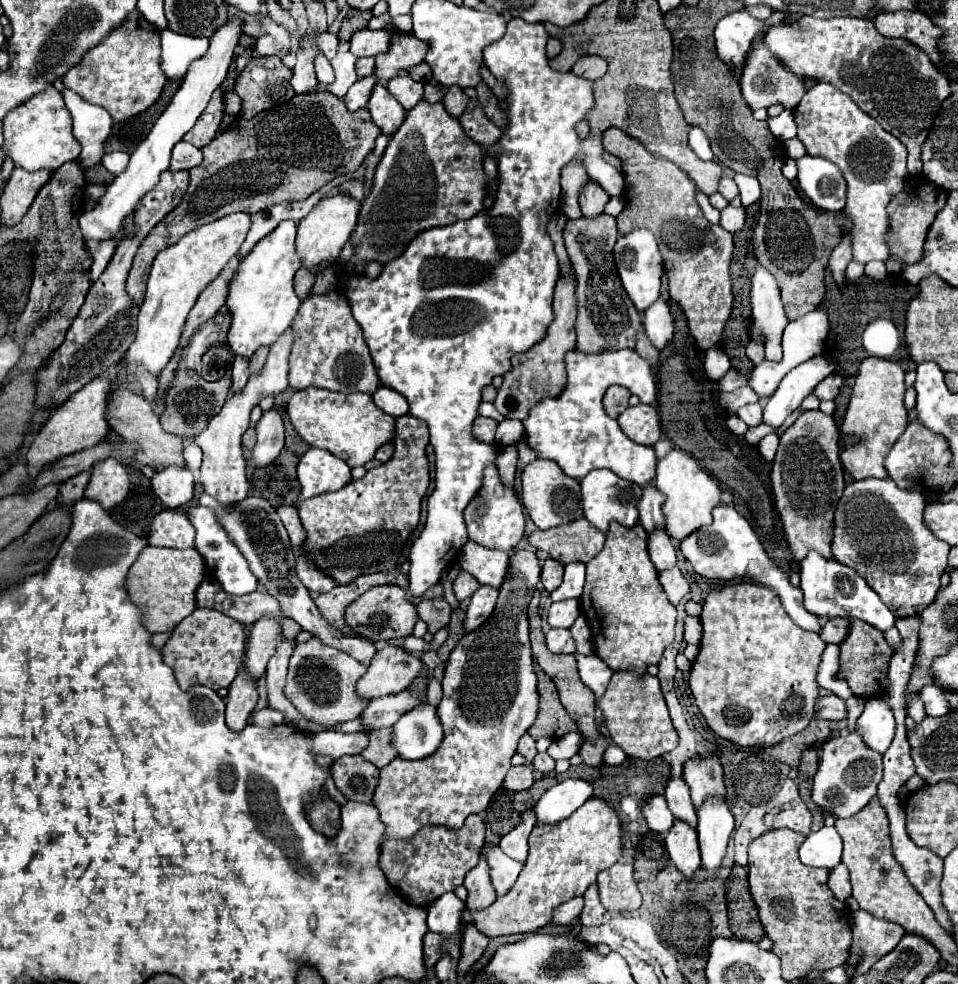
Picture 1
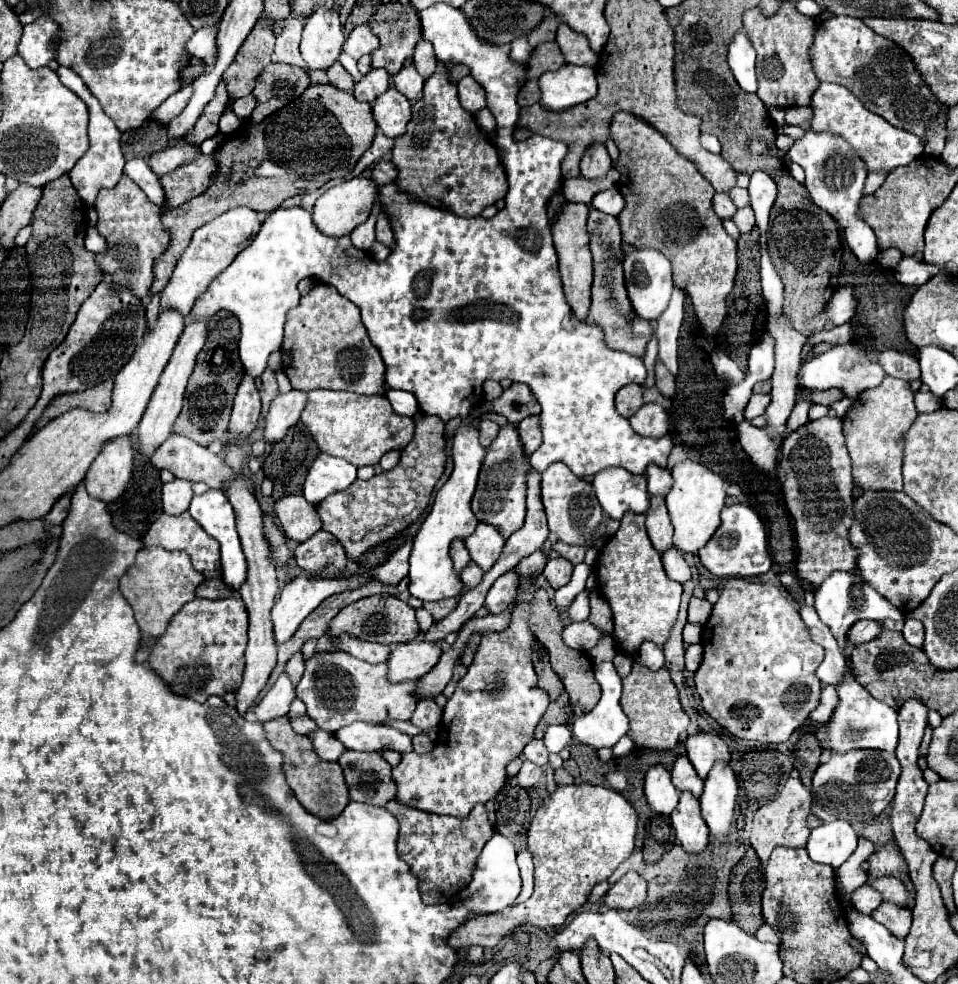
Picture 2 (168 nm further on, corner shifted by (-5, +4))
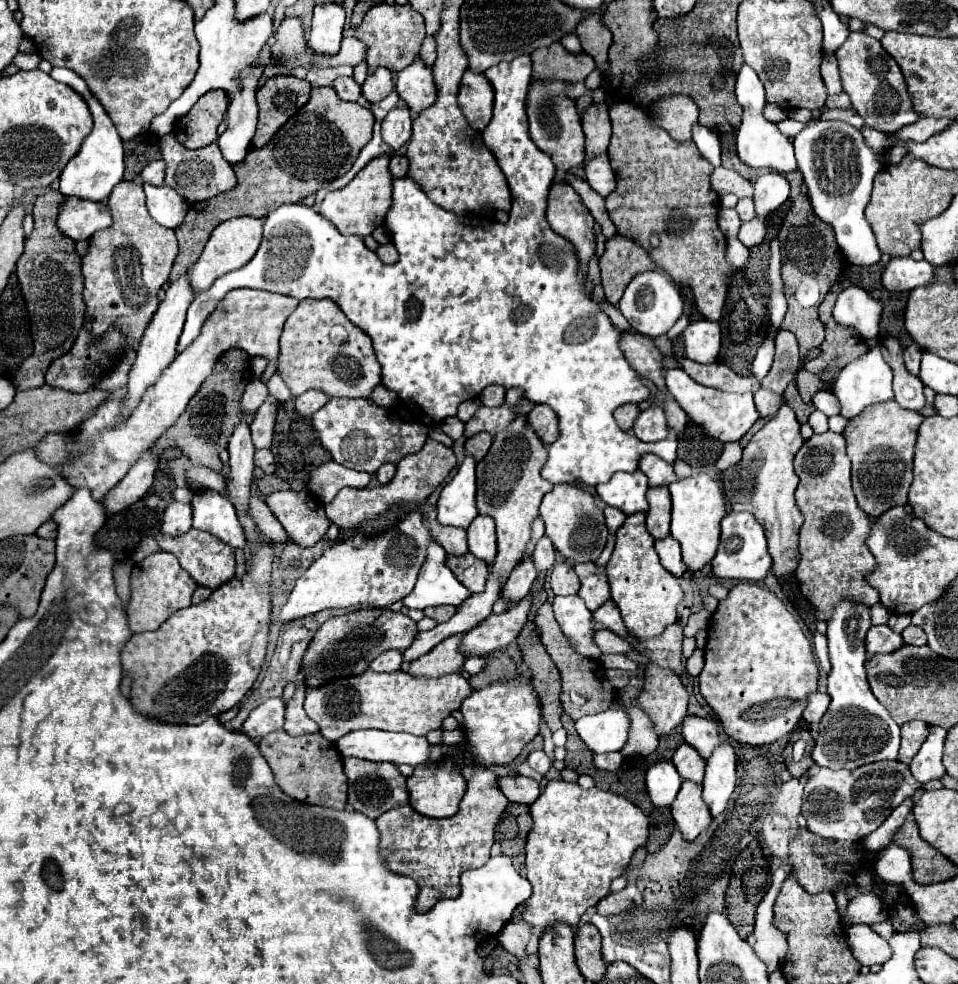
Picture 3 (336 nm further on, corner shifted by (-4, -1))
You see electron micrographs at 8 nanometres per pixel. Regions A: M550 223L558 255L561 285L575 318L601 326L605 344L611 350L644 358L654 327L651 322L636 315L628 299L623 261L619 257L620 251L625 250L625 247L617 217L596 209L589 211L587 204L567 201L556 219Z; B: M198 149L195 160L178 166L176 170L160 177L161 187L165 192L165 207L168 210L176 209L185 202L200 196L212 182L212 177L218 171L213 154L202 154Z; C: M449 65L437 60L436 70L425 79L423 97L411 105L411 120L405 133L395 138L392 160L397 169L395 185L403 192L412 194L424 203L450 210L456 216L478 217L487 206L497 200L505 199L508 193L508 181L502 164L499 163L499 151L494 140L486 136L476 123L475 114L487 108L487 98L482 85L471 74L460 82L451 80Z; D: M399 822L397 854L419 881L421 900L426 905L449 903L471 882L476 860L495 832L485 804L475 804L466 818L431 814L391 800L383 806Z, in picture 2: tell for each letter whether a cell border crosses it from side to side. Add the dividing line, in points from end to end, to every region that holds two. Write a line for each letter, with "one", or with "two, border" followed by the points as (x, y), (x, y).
A: two, border (589, 211), (586, 231), (592, 256), (592, 283), (590, 286), (588, 319)
B: one
C: two, border (457, 83), (459, 103), (474, 115)
D: one

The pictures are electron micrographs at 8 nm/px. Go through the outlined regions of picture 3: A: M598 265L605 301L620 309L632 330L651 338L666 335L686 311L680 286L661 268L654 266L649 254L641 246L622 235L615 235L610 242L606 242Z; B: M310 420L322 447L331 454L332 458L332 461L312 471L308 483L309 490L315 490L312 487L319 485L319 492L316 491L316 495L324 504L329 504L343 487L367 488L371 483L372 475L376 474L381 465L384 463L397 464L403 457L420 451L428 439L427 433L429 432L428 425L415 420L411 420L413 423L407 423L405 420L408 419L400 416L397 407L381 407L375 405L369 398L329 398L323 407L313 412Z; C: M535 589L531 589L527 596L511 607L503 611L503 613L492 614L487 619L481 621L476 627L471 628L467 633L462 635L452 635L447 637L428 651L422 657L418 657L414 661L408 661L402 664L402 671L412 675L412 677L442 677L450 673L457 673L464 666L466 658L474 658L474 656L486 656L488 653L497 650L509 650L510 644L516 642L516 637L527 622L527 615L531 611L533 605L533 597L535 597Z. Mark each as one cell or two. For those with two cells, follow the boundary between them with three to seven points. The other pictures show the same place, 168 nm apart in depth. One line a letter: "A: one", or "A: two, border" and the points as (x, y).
A: two, border (654, 267), (638, 272), (627, 283), (617, 306)
B: two, border (332, 461), (334, 460), (348, 468), (365, 471), (371, 476)
C: two, border (463, 634), (459, 640), (458, 651), (465, 658)

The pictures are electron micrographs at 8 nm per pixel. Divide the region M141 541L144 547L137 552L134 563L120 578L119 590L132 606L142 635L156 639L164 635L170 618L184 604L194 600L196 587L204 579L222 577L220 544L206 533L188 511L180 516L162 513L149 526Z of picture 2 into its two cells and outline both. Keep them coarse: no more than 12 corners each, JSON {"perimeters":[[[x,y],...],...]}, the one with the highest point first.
{"perimeters":[[[188,511],[162,513],[141,541],[186,552],[205,579],[223,575],[220,544]],[[143,547],[119,580],[142,635],[164,635],[205,576]]]}

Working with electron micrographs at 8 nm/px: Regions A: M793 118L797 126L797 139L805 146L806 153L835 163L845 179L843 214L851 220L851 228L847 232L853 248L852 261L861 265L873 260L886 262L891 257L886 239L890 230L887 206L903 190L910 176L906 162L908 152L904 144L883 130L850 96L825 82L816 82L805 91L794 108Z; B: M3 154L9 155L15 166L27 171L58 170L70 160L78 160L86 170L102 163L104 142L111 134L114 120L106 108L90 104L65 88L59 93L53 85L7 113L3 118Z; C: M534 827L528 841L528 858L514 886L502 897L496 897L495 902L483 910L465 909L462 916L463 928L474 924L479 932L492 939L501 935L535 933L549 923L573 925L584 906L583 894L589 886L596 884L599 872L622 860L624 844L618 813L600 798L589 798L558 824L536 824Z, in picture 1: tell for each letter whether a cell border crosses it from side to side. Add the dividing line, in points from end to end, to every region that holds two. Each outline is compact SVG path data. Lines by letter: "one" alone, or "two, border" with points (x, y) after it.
A: one
B: two, border (62, 93), (64, 106), (70, 114), (72, 135), (81, 147), (78, 159)
C: two, border (581, 897), (579, 895), (574, 896), (563, 901), (551, 913), (551, 922)

